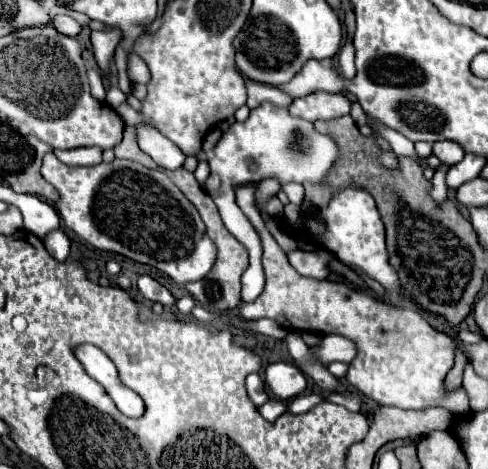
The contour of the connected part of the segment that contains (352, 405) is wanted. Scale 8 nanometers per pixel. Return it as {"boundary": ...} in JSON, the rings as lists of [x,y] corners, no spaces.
{"boundary":[[[332,393],[332,395],[328,397],[328,401],[336,403],[336,405],[342,405],[342,407],[346,407],[348,411],[354,411],[354,413],[358,413],[360,407],[362,407],[362,399],[360,399],[358,395],[354,395],[354,393],[350,393],[350,395],[336,395],[336,393]]]}

